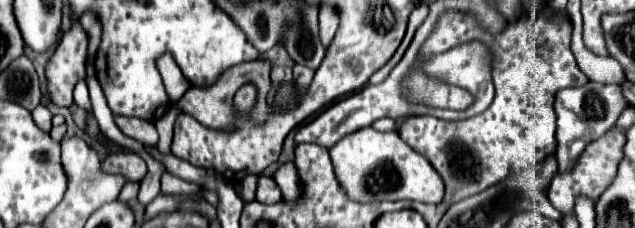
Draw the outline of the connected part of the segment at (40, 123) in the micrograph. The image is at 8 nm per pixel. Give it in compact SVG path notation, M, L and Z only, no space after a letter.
M37 105L31 115L33 115L33 121L37 123L37 127L41 131L49 133L49 129L51 129L51 113L49 113L49 109L45 105Z

